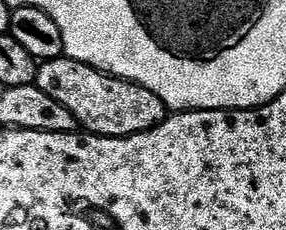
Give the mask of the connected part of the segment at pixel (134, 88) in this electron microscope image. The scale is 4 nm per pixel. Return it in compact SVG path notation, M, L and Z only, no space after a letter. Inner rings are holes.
M60 58L42 61L34 85L45 90L49 98L61 102L61 106L65 106L65 110L69 110L69 114L77 118L80 129L96 136L141 134L145 130L156 128L169 115L165 102L161 102L161 98L157 98L153 90L145 90L145 86L119 80L115 76L106 76L76 60Z

